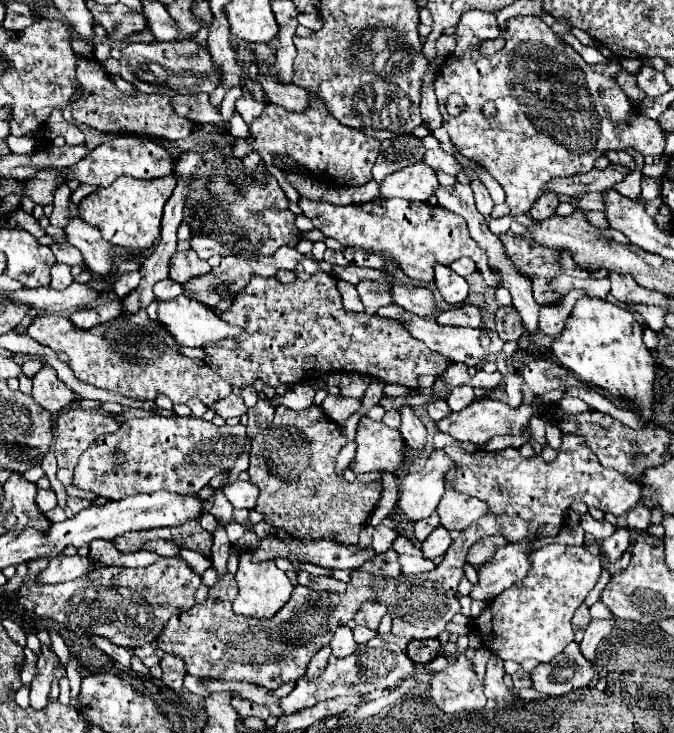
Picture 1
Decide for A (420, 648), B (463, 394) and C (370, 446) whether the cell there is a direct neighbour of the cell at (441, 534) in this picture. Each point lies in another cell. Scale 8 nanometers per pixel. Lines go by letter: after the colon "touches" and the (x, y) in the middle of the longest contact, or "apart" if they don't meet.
A: apart
B: apart
C: apart

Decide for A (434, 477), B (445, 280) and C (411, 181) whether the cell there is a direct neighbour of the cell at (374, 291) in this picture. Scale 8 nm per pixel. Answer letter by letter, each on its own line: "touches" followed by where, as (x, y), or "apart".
A: apart
B: apart
C: apart

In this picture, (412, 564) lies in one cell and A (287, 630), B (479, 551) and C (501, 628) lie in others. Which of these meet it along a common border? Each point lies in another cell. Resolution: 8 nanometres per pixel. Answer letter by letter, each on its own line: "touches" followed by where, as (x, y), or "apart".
A: touches (420, 572)
B: apart
C: apart

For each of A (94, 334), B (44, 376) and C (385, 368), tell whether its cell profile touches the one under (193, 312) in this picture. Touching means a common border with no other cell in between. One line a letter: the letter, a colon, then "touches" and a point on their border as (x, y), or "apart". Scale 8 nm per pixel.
A: touches (169, 332)
B: apart
C: touches (228, 339)

